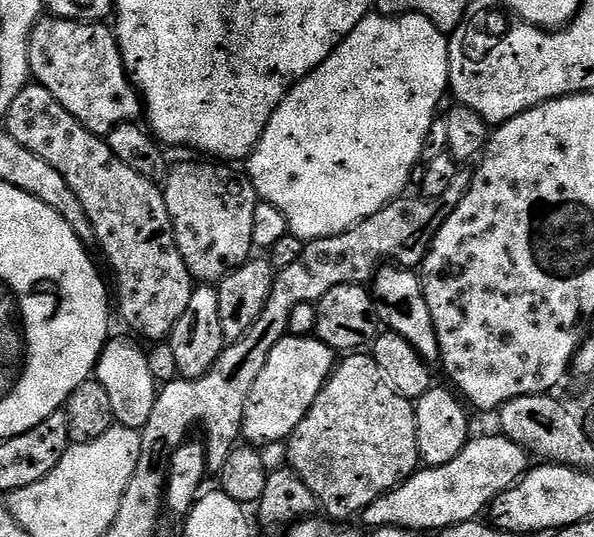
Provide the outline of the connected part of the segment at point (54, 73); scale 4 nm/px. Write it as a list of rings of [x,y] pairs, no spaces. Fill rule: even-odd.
[[[44,17],[32,30],[30,37],[32,79],[50,89],[62,109],[73,115],[86,130],[101,137],[108,136],[118,125],[139,120],[142,115],[140,92],[132,86],[132,80],[128,78],[128,70],[124,68],[113,28],[104,26],[108,25],[103,22],[79,23],[69,19]]]

